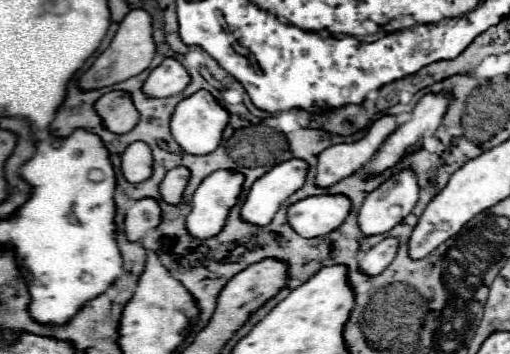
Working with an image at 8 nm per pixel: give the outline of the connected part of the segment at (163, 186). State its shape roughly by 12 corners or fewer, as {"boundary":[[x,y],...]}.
{"boundary":[[179,166],[159,184],[161,200],[179,204],[189,170]]}

